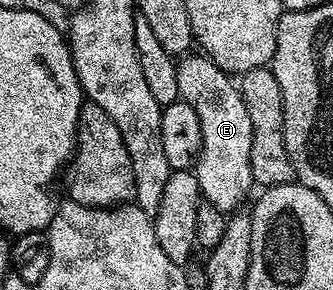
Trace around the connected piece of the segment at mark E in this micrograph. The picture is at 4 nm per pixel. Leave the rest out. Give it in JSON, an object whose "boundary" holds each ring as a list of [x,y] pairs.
{"boundary":[[[185,55],[178,63],[178,90],[184,101],[197,112],[202,127],[203,148],[196,158],[194,173],[203,201],[221,212],[232,212],[245,205],[244,197],[254,190],[250,172],[250,147],[253,139],[250,116],[239,87],[231,75],[218,68],[205,55]]]}

